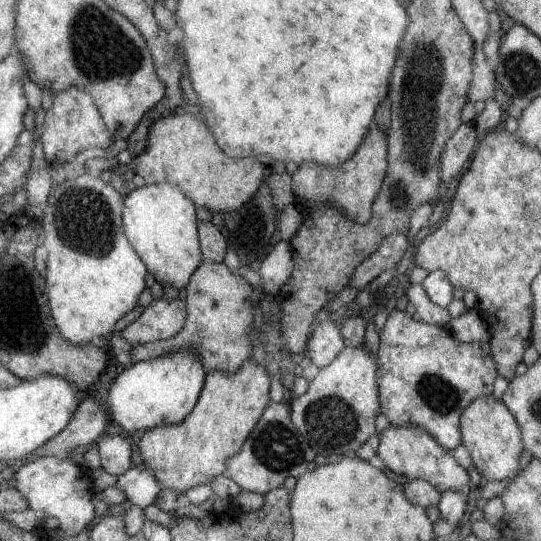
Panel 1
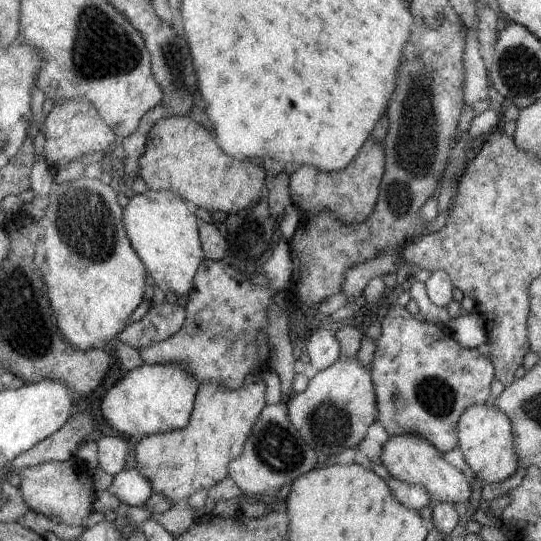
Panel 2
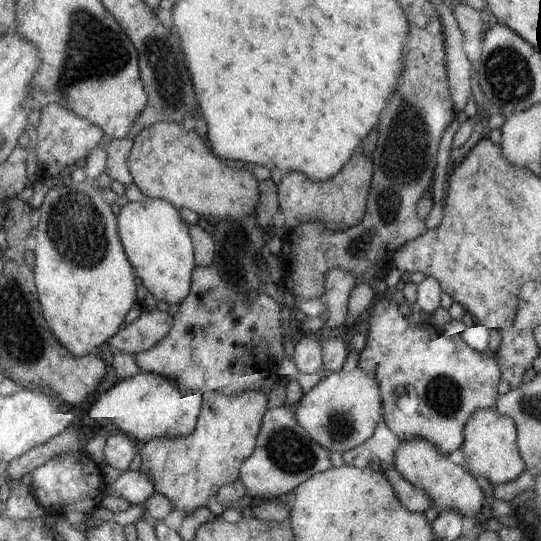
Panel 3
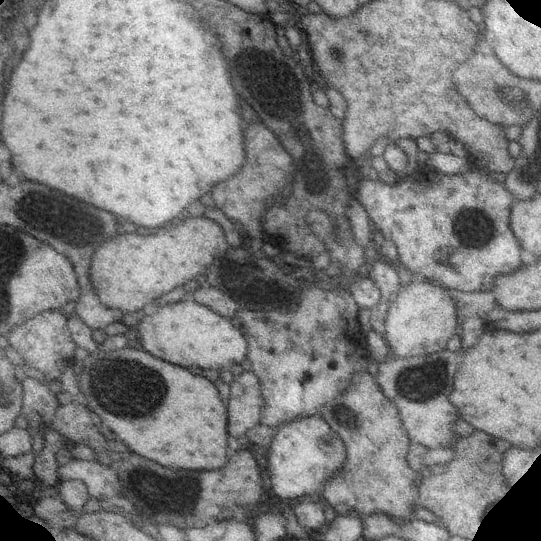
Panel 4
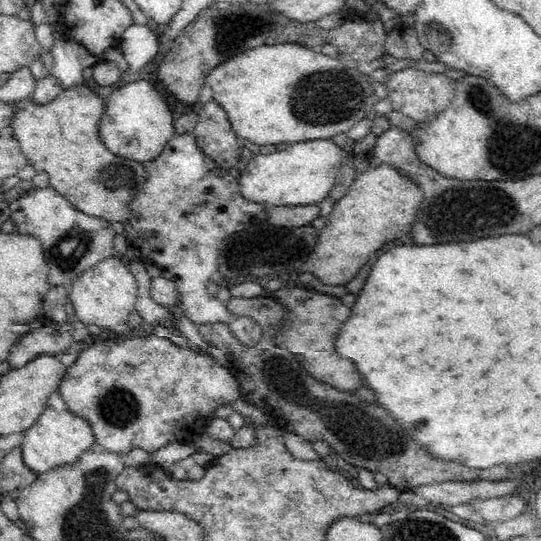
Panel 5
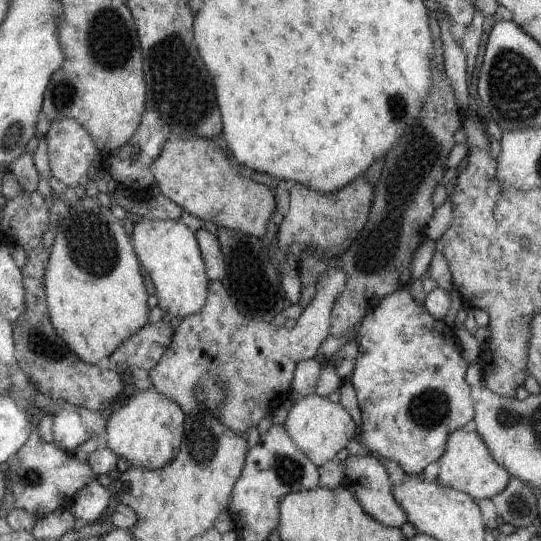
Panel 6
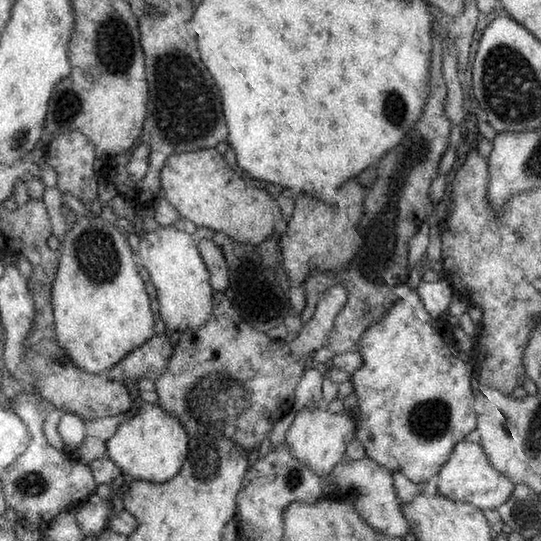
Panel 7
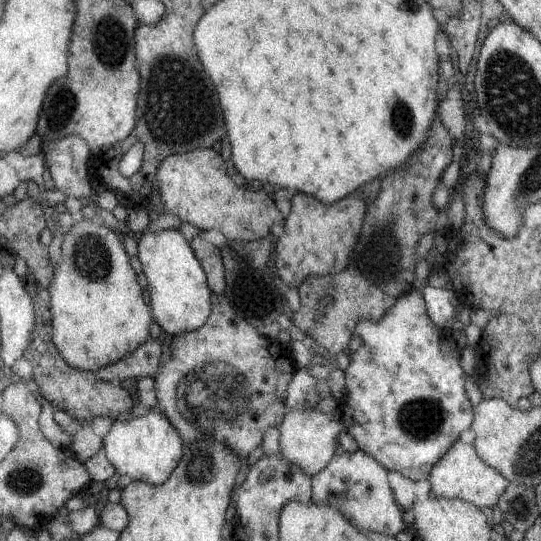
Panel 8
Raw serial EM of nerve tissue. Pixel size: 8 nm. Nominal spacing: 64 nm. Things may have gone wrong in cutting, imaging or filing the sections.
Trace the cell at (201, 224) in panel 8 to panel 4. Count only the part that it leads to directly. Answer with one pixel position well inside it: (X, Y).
(129, 273)

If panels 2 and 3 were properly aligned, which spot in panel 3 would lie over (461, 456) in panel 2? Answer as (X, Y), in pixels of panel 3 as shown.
(471, 454)

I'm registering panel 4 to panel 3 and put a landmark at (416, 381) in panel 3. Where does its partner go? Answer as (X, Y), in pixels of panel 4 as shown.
(443, 237)

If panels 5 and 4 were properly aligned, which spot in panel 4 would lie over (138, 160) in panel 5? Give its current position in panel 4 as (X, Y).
(326, 428)

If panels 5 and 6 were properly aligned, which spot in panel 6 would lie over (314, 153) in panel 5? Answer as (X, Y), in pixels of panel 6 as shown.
(147, 241)

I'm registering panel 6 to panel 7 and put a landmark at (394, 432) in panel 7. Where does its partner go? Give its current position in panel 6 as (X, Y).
(390, 426)

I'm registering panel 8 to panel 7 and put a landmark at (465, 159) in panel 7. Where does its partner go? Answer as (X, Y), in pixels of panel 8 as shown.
(469, 165)

